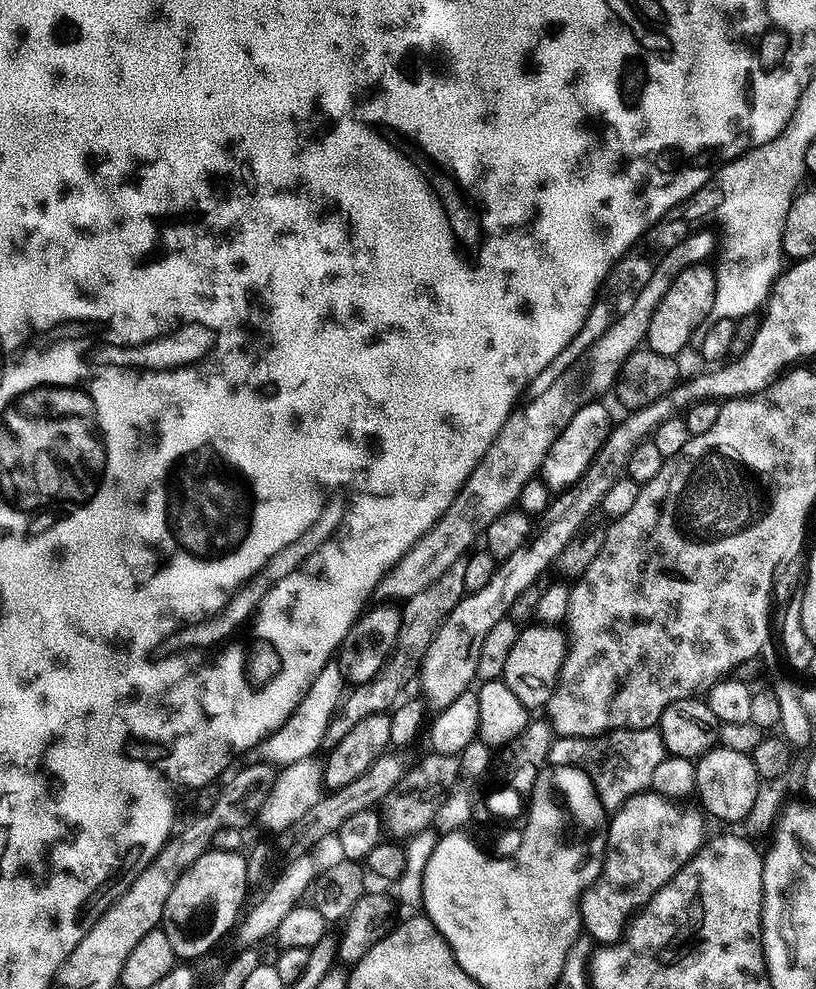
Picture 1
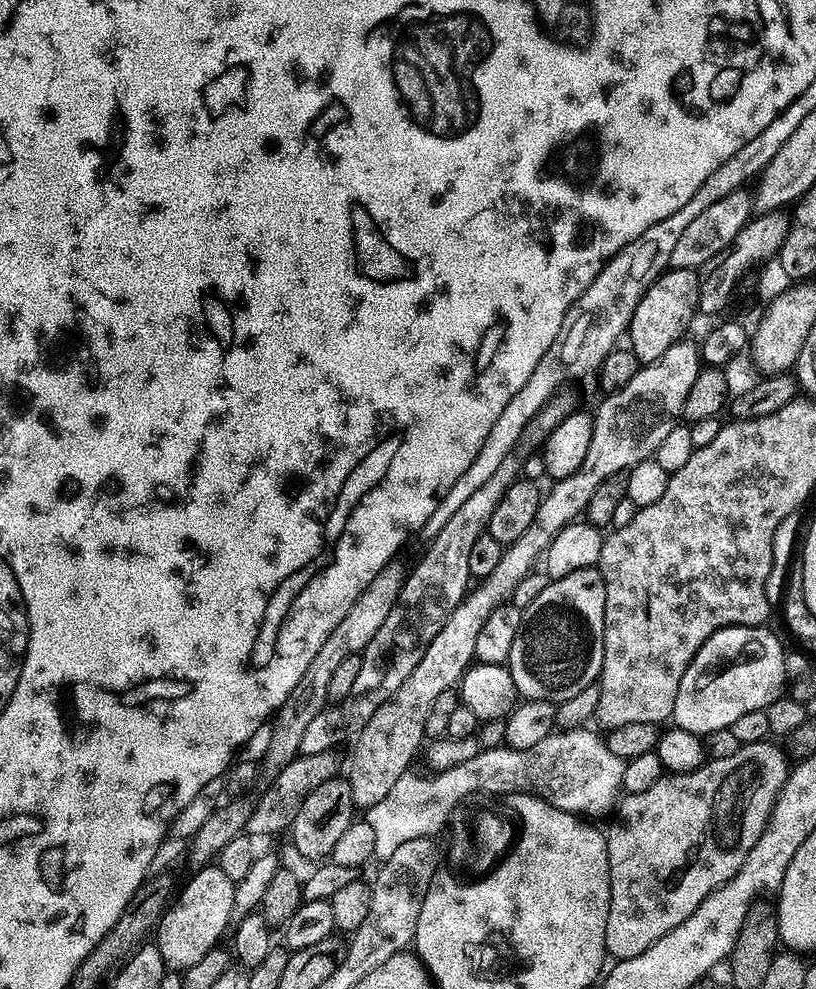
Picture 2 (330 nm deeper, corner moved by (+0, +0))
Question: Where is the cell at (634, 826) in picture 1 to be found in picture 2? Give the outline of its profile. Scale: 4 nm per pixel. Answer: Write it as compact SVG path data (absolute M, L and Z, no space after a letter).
M763 740L757 744L742 744L738 754L730 754L730 758L708 760L701 768L696 768L693 772L665 774L658 778L658 782L654 782L654 786L650 786L650 790L642 790L642 794L629 792L619 801L614 812L616 821L613 822L612 829L607 829L606 832L608 869L610 870L610 914L606 918L606 946L604 950L613 961L638 958L638 954L642 954L642 950L650 950L650 946L654 946L654 942L658 942L658 938L670 934L670 930L674 930L674 926L682 926L682 922L686 922L686 918L690 918L690 914L694 914L694 910L698 910L701 902L714 889L721 888L726 882L730 882L730 878L734 878L734 874L738 874L742 862L746 862L746 854L750 854L754 842L758 842L762 830L768 824L774 802L790 771L790 761L783 747L779 743L772 743L776 742Z

